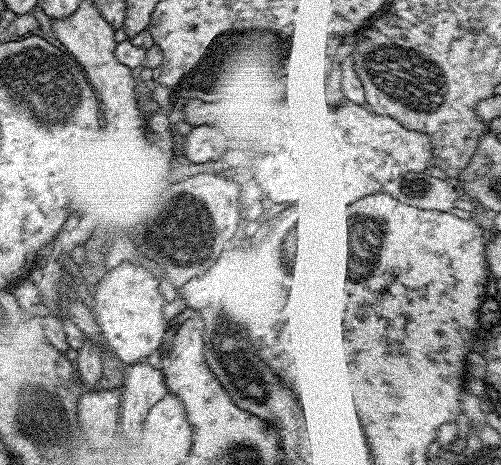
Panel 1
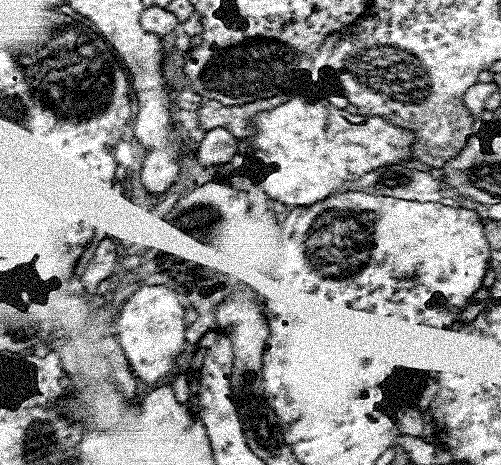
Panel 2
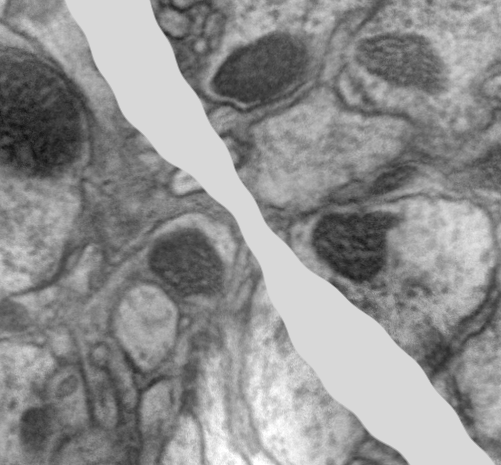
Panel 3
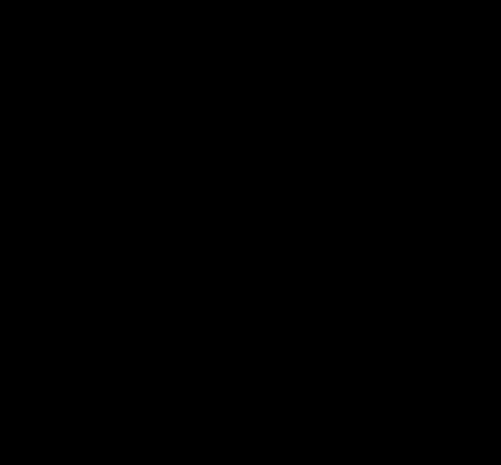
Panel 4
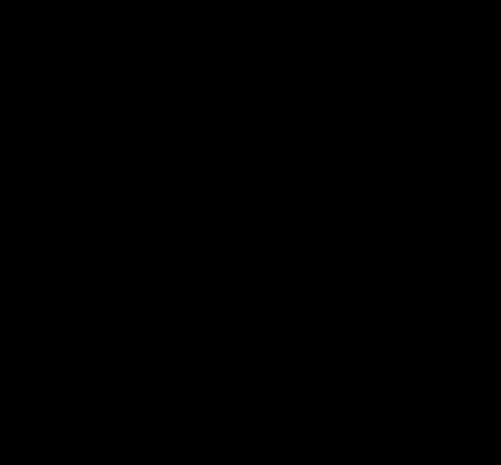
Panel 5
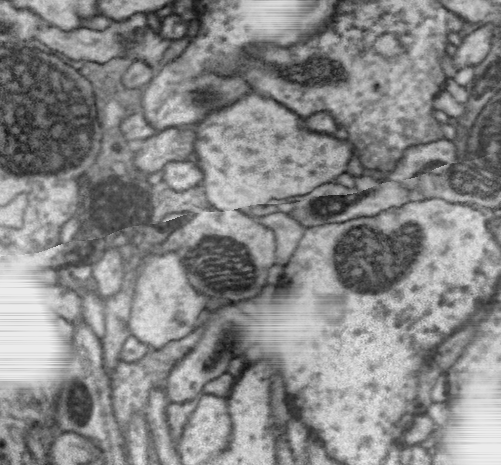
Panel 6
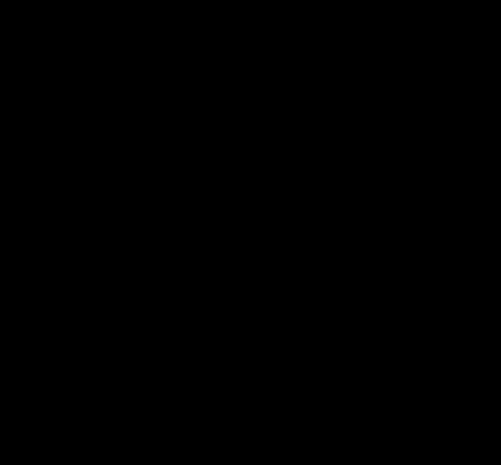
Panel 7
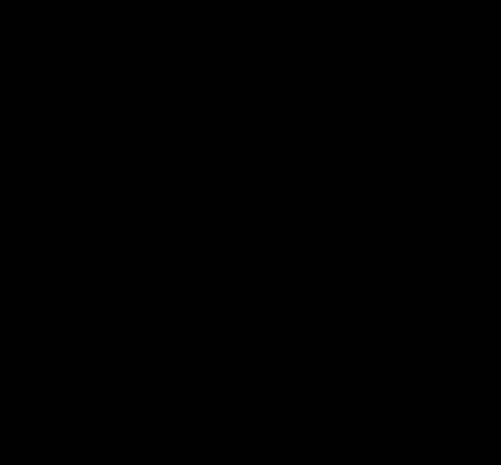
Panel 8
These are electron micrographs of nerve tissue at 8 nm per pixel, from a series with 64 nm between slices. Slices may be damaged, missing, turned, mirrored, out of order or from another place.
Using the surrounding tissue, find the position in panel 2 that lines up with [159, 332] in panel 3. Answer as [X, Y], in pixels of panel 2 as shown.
[162, 335]

